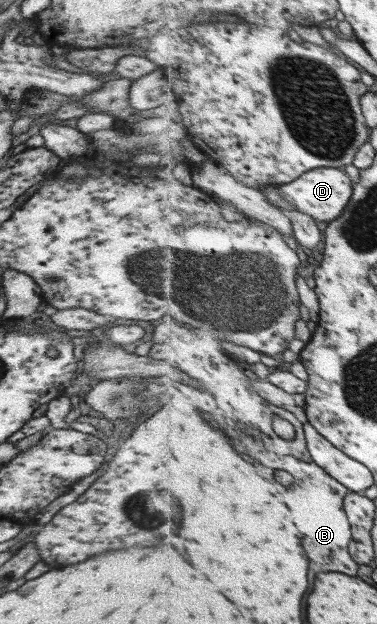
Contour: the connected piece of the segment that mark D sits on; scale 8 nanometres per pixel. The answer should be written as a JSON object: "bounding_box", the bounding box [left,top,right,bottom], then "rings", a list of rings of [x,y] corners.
{"bounding_box":[264,167,354,223],"rings":[[[320,167],[301,175],[295,182],[280,185],[264,186],[264,195],[280,209],[301,211],[311,215],[317,221],[329,223],[338,219],[347,209],[354,194],[354,183],[344,169]]]}

